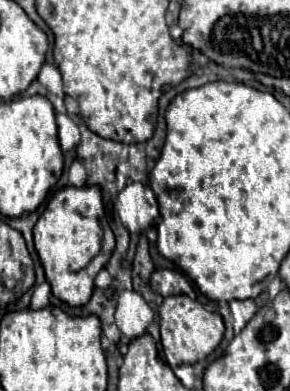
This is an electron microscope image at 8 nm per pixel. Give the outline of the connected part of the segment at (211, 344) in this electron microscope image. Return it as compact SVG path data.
M184 294L164 298L162 306L158 308L160 317L160 343L164 348L166 362L176 368L180 364L196 364L204 360L222 340L224 336L224 322L222 316L216 312L208 312L198 300L192 300Z

